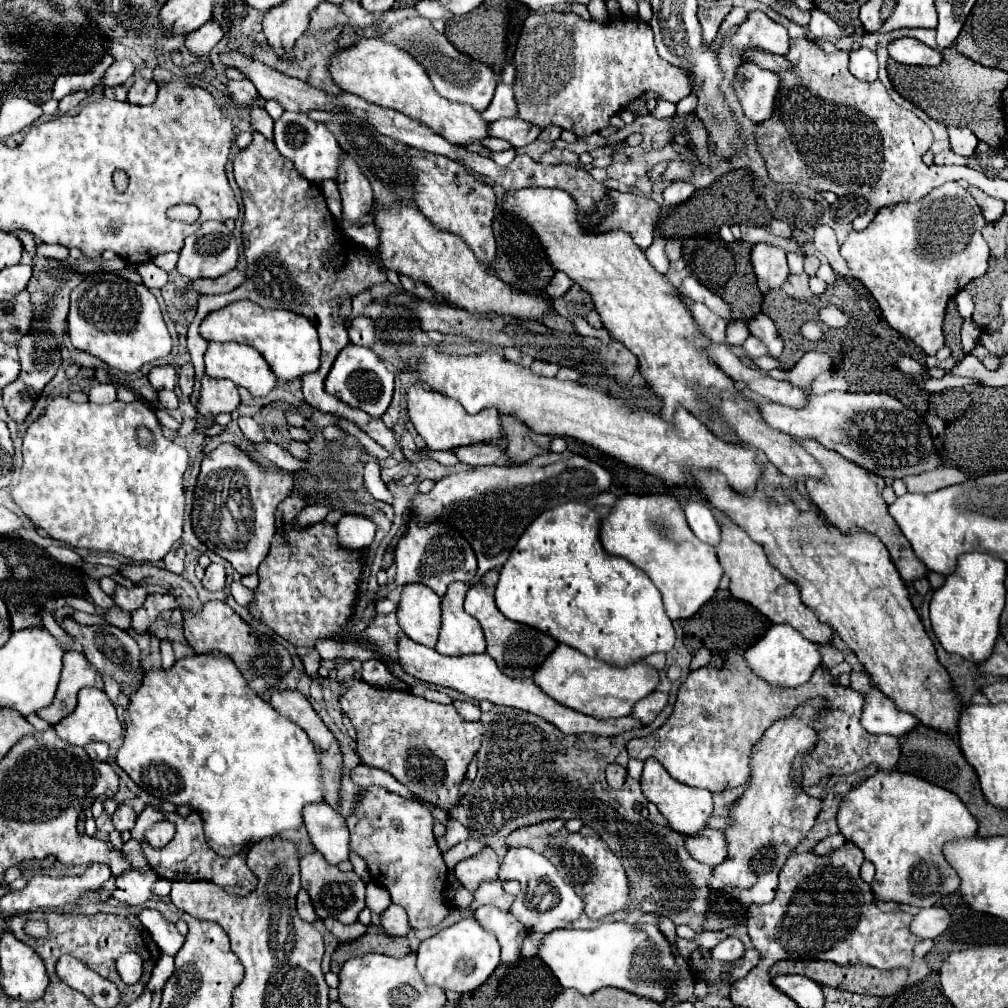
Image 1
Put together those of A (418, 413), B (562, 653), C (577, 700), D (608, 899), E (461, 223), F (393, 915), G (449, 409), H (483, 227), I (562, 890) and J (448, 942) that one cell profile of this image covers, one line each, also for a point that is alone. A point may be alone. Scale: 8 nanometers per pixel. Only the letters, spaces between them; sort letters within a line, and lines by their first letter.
A G
B C
D
E H
F
I
J

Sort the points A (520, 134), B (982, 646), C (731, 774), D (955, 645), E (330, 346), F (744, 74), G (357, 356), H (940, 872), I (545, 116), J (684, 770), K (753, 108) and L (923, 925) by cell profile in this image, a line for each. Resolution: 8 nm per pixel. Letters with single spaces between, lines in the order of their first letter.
A
B D
C J
E
F K
G
H
I
L

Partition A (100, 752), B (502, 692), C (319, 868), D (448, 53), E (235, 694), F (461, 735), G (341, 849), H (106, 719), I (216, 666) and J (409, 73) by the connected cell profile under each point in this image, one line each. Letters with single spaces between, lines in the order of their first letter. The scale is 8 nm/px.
A
B
C
D
E I
F
G
H
J

